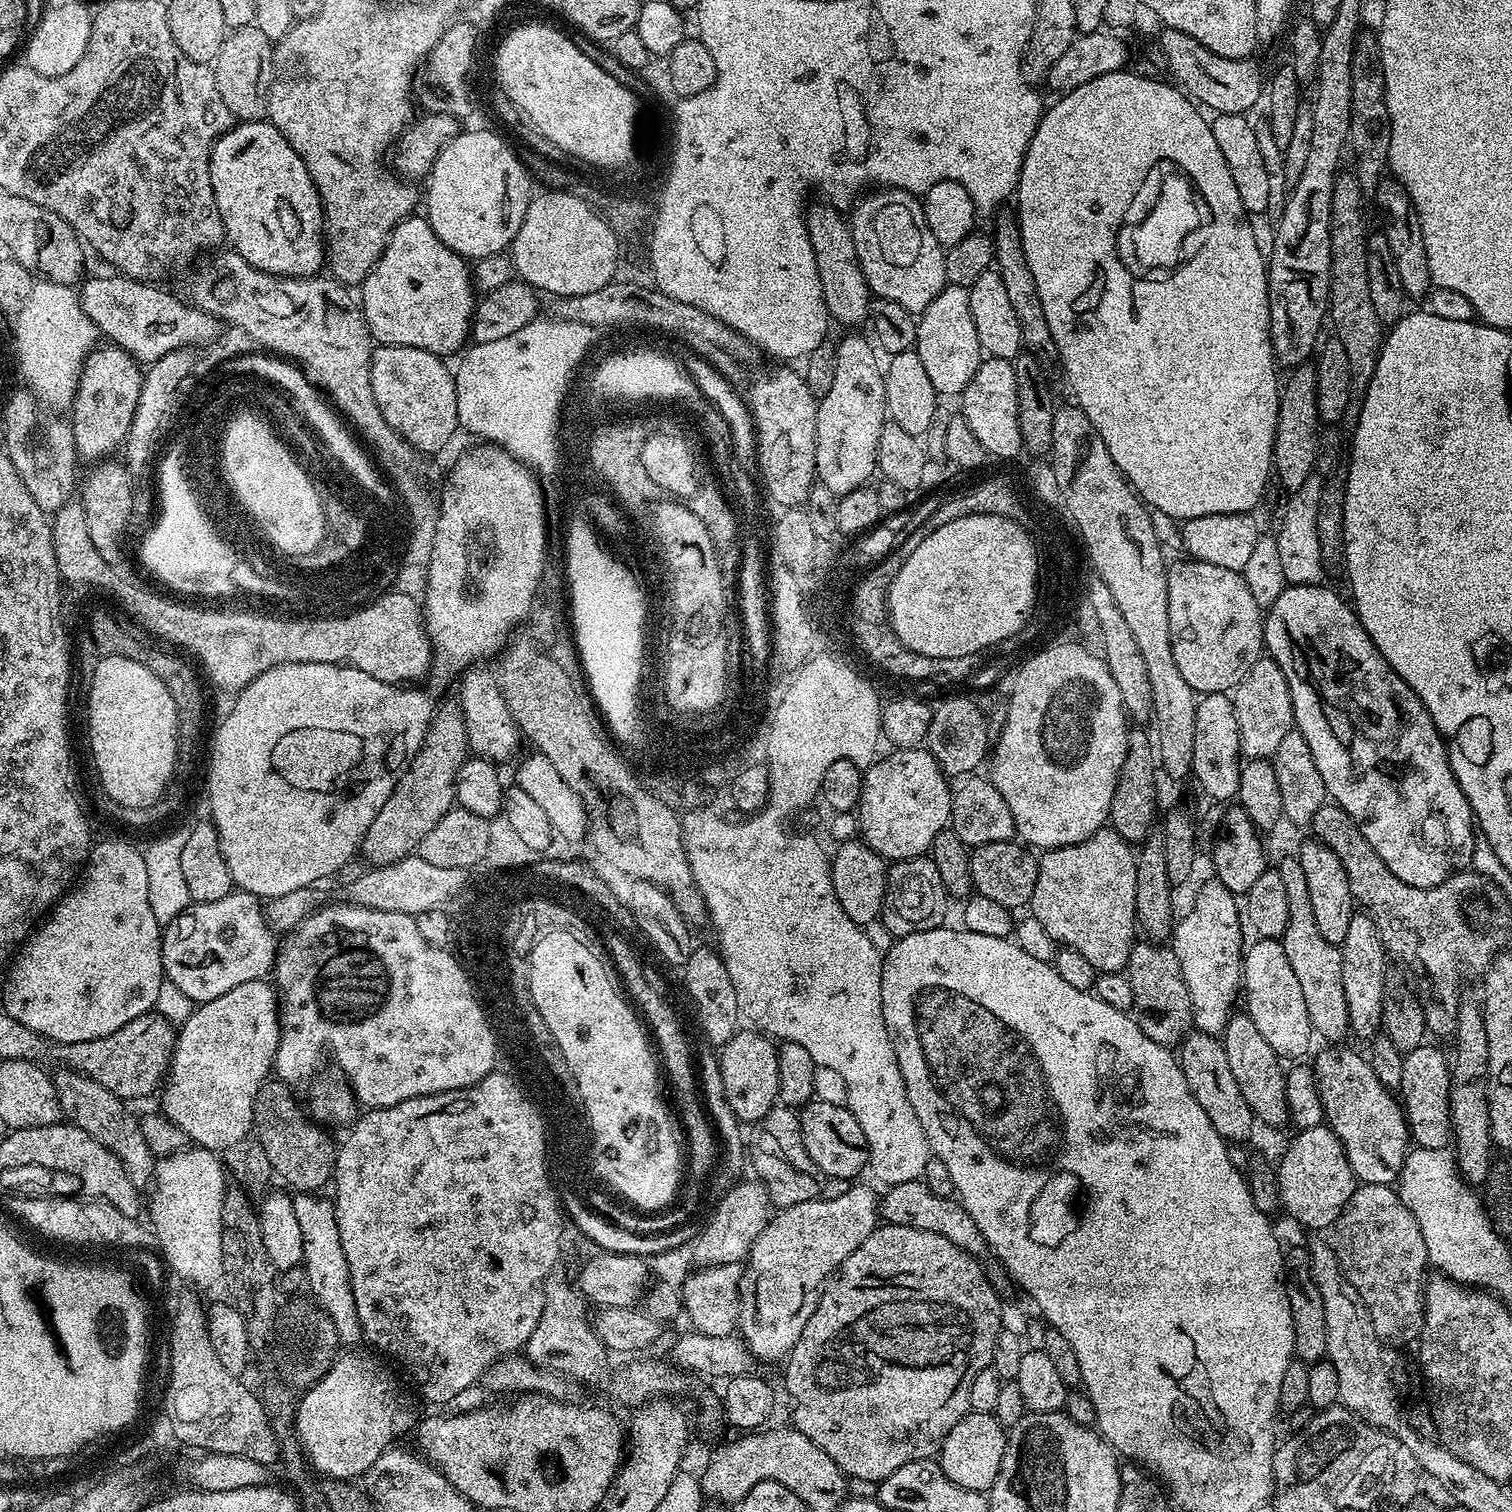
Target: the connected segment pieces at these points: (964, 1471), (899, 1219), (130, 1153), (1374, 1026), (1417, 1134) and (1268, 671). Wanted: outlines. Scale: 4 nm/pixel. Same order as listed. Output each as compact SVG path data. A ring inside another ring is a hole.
M969 1411L958 1422L958 1426L954 1426L950 1434L946 1434L938 1459L950 1482L958 1482L958 1486L966 1486L966 1490L987 1493L998 1478L1007 1445L1006 1430L997 1422L993 1413Z
M923 1179L910 1182L898 1182L883 1189L878 1200L878 1216L884 1224L894 1226L910 1226L918 1230L930 1230L934 1234L942 1234L950 1238L962 1250L966 1250L971 1256L984 1258L989 1255L988 1243L982 1238L982 1230L970 1218L970 1214L955 1199L934 1194L926 1187Z
M60 1070L60 1073L54 1076L54 1085L61 1113L71 1123L86 1130L86 1134L102 1142L102 1146L109 1148L119 1158L136 1189L147 1189L153 1183L154 1157L139 1127L128 1117L128 1112L124 1109L127 1108L125 1101L106 1090L106 1086L94 1082L94 1078L84 1076L80 1072Z
M1353 911L1350 926L1346 930L1346 938L1338 945L1342 954L1342 990L1346 990L1346 1006L1350 1014L1348 1027L1351 1035L1361 1036L1365 1042L1371 1041L1377 1035L1384 1015L1384 969L1388 961L1384 958L1385 937L1381 936L1380 928L1374 923L1367 911Z
M1425 1042L1414 1050L1403 1053L1402 1082L1398 1089L1399 1099L1405 1116L1408 1118L1408 1131L1410 1140L1418 1148L1448 1148L1452 1140L1452 1119L1450 1118L1450 1060L1443 1056L1436 1048L1431 1048L1431 1043Z
M1267 654L1261 655L1260 660L1250 666L1246 678L1242 678L1236 685L1231 698L1238 718L1241 753L1248 758L1275 756L1278 742L1282 742L1282 738L1286 738L1286 734L1294 728L1290 686L1278 662L1274 662Z

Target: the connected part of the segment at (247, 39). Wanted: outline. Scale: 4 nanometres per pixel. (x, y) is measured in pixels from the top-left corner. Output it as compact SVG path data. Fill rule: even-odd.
M255 26L237 28L224 37L222 50L218 50L212 73L218 94L222 94L222 102L226 102L237 121L264 120L267 117L273 51L273 41L268 40L266 34Z

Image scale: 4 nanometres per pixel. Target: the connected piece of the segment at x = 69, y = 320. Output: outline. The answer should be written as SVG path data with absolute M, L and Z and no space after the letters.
M41 279L36 282L34 289L19 323L20 356L23 356L24 372L44 400L68 410L76 396L84 360L98 344L96 324L90 322L82 310L77 289L73 285Z

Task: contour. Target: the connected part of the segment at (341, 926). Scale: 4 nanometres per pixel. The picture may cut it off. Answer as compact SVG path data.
M349 902L341 903L317 907L305 917L302 927L292 928L279 945L274 969L274 977L276 976L274 987L280 1005L280 1045L276 1051L275 1079L285 1082L302 1079L307 1074L308 1068L315 1066L320 1051L327 1044L329 1050L336 1055L337 1062L340 1063L339 1071L343 1079L352 1085L352 1092L357 1101L368 1110L398 1106L398 1102L406 1102L415 1096L433 1096L439 1092L458 1090L459 1084L469 1084L477 1077L483 1076L492 1064L492 1036L489 1035L488 1024L485 1023L482 1013L472 1002L464 976L461 975L460 969L453 960L449 959L444 952L434 950L433 946L428 944L428 940L422 938L422 934L418 934L415 915L361 908Z

